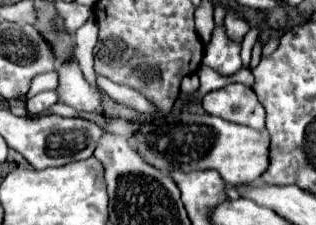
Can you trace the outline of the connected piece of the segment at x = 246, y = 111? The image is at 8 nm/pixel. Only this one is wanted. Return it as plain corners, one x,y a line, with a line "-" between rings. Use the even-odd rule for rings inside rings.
228,84
206,94
202,104
204,110
212,116
250,126
254,130
264,130
266,112
250,86

